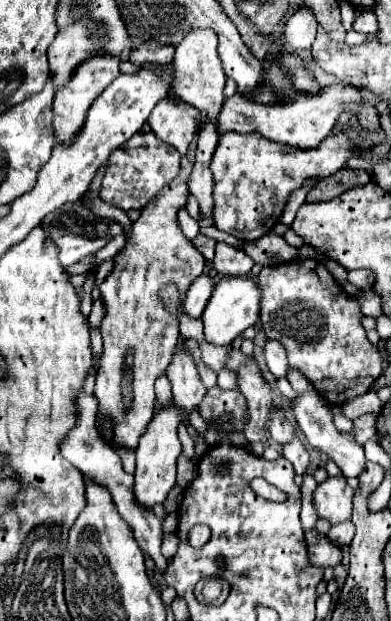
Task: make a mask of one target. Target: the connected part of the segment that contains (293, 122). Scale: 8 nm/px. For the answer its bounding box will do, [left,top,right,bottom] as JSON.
[221,50,361,150]

